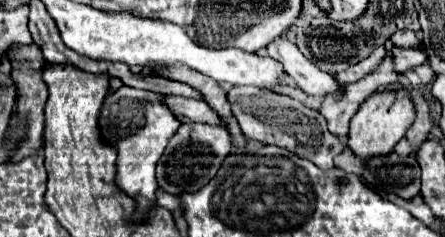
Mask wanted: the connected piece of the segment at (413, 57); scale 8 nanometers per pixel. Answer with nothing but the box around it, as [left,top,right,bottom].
[393,47,427,74]

